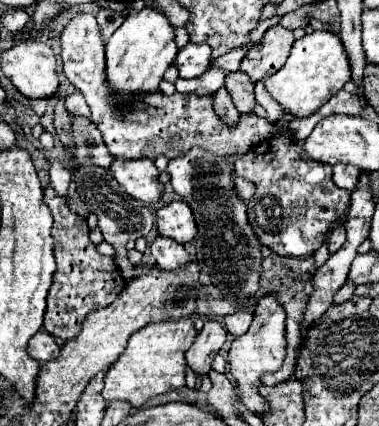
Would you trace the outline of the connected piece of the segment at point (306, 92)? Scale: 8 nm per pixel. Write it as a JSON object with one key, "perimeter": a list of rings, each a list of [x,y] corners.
{"perimeter":[[[316,30],[294,42],[292,52],[282,70],[266,78],[264,86],[268,94],[280,104],[284,114],[292,114],[294,118],[306,118],[316,114],[320,106],[324,106],[338,90],[342,90],[348,80],[350,62],[346,58],[340,38],[332,32]]]}

